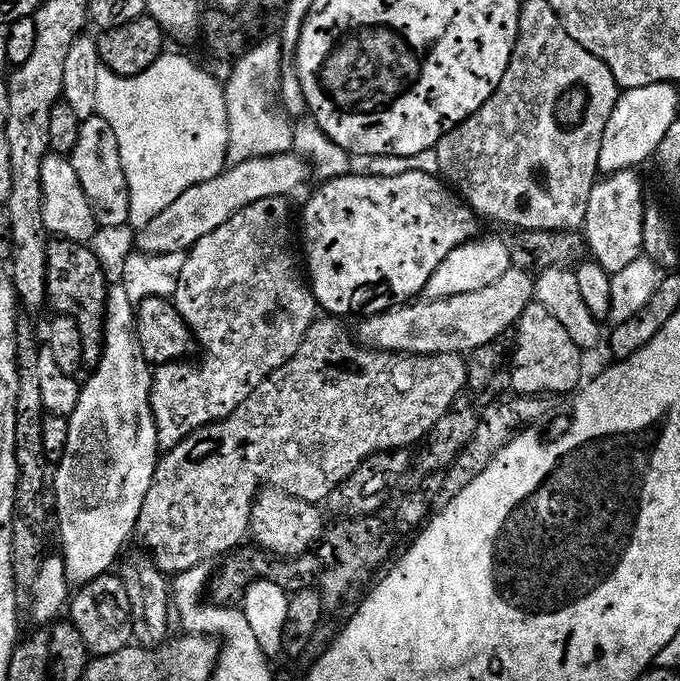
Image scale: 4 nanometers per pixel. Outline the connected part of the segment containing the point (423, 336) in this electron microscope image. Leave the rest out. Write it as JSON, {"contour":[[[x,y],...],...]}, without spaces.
{"contour":[[[510,269],[494,286],[474,290],[474,294],[458,294],[449,300],[412,302],[391,312],[369,316],[363,321],[358,340],[361,345],[382,352],[398,352],[409,356],[469,354],[475,348],[487,349],[504,333],[511,333],[520,323],[526,306],[534,302],[536,281],[531,271]]]}

